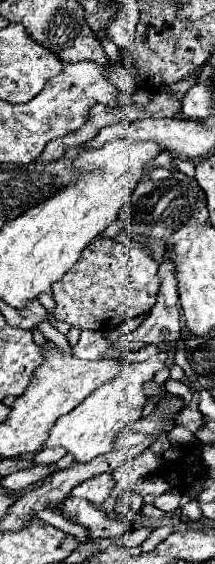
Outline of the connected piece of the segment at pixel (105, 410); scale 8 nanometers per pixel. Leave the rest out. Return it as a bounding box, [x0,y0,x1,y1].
[45,354,167,464]

